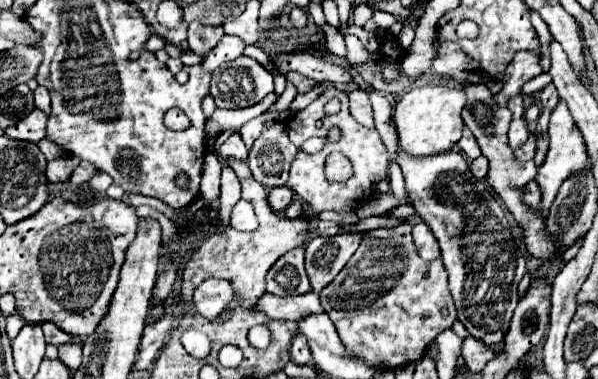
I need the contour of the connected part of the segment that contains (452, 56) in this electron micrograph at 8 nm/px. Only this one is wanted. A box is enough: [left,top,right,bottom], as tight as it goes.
[432,40,486,84]

